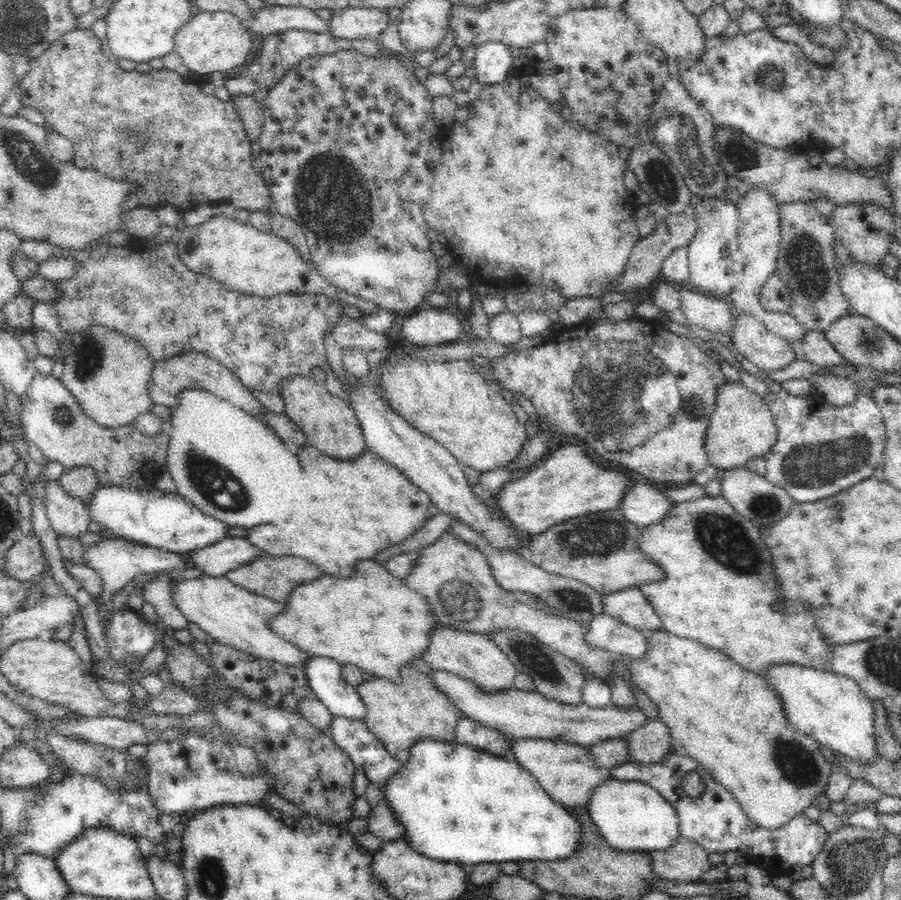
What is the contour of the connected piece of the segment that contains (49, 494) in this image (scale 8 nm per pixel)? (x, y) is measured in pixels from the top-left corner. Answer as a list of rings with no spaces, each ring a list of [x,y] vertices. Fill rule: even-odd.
[[[58,479],[46,483],[44,494],[46,497],[43,503],[46,507],[46,514],[52,524],[52,529],[58,536],[79,540],[87,534],[92,519],[90,519],[86,504],[68,495],[58,483]]]

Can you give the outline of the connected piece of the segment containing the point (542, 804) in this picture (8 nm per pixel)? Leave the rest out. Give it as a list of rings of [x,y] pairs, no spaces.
[[[426,739],[416,743],[410,750],[410,760],[387,778],[381,792],[393,817],[402,825],[401,838],[410,840],[419,852],[432,860],[464,866],[527,860],[559,862],[577,849],[582,838],[580,821],[546,793],[519,761],[455,740],[445,743]]]

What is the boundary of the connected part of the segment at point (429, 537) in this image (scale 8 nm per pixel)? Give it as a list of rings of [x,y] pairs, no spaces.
[[[444,512],[437,513],[432,520],[428,520],[427,526],[418,532],[418,534],[412,539],[408,539],[402,545],[391,548],[390,551],[383,553],[382,555],[374,556],[372,560],[374,562],[384,563],[392,555],[397,556],[403,553],[412,553],[422,550],[424,546],[430,546],[434,544],[444,531],[450,530],[454,517]]]

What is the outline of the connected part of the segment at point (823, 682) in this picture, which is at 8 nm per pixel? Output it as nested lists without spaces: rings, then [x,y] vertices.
[[[791,664],[770,666],[768,674],[763,677],[782,696],[787,720],[792,727],[813,736],[820,745],[840,754],[847,762],[868,766],[878,759],[873,701],[854,679],[837,675],[831,670]]]

